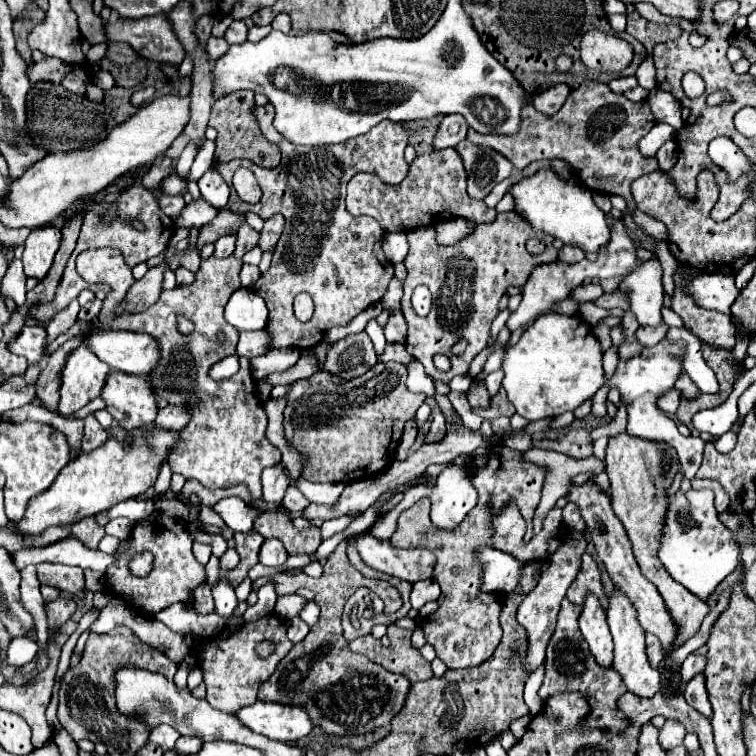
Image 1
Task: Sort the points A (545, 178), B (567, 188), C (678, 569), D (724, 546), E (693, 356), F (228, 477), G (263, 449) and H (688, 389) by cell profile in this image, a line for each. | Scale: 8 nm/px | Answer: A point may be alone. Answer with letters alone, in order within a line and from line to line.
A B
C D
E
F G
H

